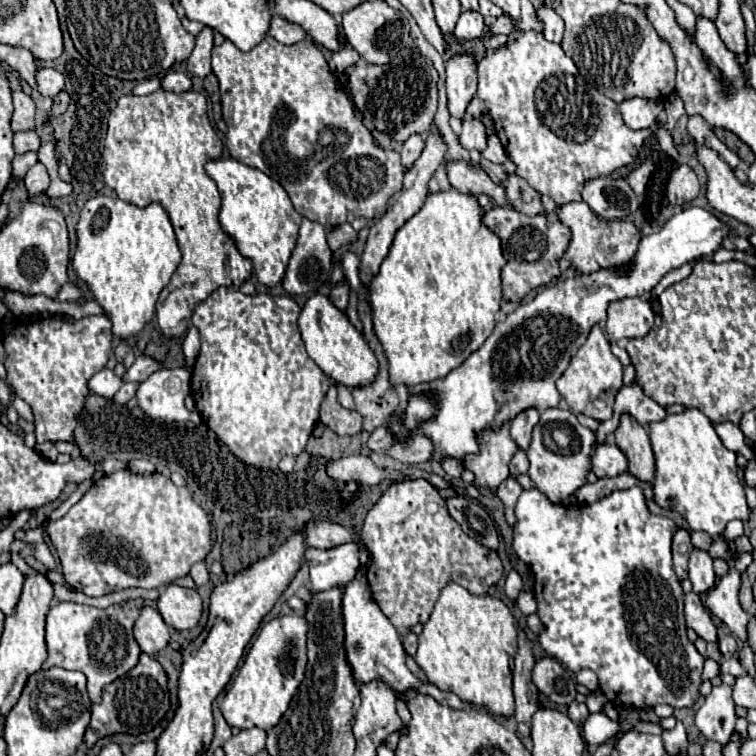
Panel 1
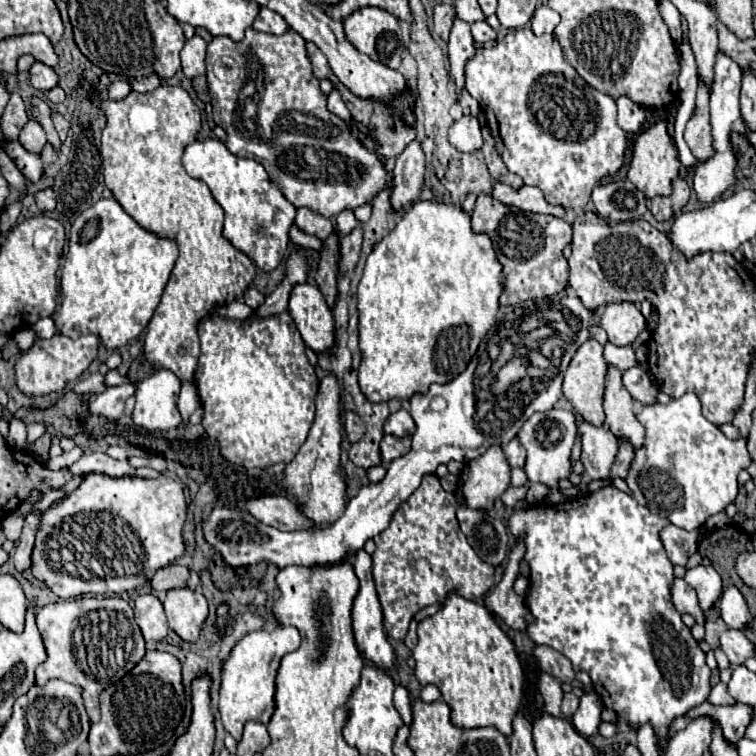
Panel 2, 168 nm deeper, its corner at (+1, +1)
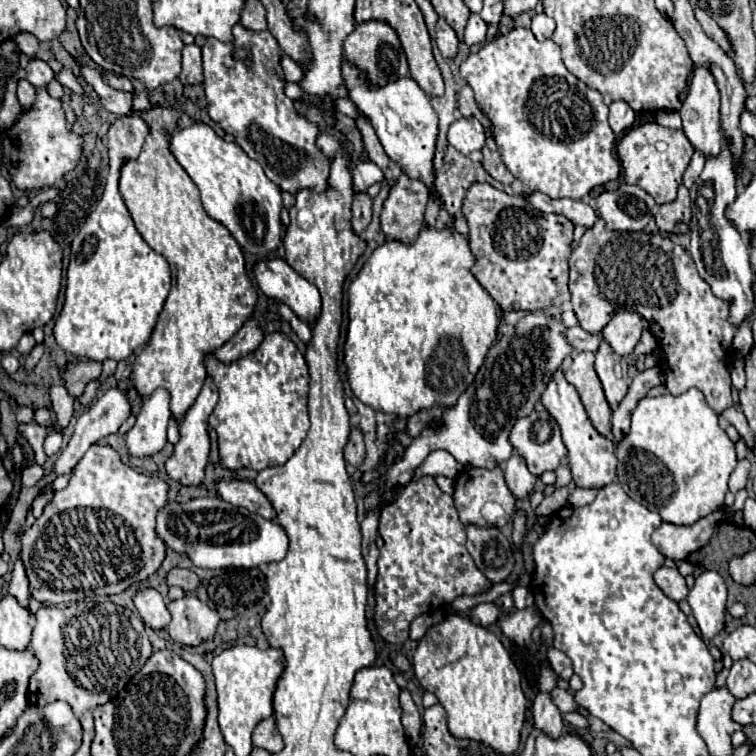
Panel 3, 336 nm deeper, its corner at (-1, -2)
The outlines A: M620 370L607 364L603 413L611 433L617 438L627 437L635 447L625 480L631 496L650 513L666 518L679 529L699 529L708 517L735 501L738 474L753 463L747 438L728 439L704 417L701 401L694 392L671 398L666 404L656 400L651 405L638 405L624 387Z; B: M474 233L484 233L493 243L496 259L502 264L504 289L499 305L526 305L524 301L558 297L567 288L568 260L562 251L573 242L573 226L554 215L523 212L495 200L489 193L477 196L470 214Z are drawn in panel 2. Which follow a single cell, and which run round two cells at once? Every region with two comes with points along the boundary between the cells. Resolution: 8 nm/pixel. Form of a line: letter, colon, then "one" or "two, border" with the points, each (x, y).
A: two, border (638, 405), (634, 413), (635, 418), (644, 430), (644, 437), (641, 444), (635, 448)
B: one

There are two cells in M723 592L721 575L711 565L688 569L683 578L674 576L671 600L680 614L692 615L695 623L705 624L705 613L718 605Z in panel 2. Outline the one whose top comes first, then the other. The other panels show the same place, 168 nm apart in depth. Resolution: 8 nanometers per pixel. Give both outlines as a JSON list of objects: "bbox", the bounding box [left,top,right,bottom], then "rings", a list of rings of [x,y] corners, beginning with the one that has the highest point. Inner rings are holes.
[{"bbox":[683,565,723,614],"rings":[[[697,565],[688,569],[683,576],[684,581],[695,589],[698,599],[698,606],[703,614],[718,605],[723,592],[721,575],[711,565]]]},{"bbox":[671,576,705,626],"rings":[[[674,576],[674,580],[671,583],[671,600],[680,614],[688,613],[695,619],[696,624],[698,623],[701,626],[705,624],[705,615],[700,606],[698,606],[695,589],[688,585],[684,578]]]}]

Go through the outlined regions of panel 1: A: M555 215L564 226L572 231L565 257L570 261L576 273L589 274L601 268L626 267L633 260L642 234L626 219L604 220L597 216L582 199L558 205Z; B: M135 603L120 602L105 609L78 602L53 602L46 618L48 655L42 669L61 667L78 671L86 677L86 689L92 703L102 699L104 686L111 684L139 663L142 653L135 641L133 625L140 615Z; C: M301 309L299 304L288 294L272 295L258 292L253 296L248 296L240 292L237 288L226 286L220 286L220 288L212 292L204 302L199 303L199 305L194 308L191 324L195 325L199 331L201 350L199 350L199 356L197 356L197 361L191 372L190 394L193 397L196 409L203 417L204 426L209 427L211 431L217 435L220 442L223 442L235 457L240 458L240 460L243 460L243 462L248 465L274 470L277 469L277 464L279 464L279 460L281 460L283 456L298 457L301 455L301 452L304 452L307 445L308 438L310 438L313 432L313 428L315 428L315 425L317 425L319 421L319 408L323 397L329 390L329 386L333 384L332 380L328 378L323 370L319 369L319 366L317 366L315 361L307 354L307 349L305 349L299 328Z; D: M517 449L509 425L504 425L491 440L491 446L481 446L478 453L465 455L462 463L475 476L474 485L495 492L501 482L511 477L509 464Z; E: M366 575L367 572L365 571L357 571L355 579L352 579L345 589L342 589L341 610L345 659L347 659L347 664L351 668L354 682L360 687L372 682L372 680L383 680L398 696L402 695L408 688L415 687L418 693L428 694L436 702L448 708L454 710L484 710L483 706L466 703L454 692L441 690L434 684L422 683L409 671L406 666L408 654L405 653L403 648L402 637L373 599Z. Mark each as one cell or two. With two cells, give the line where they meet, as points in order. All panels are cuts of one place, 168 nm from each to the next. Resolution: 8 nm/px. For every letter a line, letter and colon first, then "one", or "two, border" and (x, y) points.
A: one
B: one
C: one
D: one
E: one

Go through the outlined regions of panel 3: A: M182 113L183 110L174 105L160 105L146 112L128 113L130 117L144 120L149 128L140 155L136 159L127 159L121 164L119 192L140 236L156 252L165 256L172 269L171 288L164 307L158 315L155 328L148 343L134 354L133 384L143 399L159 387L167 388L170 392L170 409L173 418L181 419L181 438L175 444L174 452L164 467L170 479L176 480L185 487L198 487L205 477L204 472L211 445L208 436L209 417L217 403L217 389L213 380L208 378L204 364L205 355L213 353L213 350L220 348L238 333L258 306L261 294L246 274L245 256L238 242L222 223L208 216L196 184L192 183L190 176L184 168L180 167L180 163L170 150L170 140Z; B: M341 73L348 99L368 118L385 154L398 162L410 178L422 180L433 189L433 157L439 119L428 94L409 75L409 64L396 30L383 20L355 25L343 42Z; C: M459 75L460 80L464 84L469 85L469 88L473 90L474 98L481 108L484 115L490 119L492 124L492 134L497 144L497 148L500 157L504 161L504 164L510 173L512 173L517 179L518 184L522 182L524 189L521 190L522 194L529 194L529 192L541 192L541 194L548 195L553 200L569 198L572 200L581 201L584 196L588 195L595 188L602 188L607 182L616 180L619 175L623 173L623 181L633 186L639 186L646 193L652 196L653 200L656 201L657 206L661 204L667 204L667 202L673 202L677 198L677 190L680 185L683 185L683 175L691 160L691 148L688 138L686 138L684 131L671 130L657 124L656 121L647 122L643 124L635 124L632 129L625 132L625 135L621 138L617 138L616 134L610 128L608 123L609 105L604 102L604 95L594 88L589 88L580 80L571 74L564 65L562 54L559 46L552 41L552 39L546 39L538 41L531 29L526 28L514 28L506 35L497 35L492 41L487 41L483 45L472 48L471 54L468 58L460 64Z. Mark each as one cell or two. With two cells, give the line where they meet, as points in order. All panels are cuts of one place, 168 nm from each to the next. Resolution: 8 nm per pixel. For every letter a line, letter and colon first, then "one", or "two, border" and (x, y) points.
A: two, border (208, 378), (195, 399), (182, 419)
B: two, border (343, 59), (358, 65), (367, 77), (376, 84), (383, 84), (397, 77), (408, 75)
C: two, border (618, 138), (615, 154), (622, 172)

